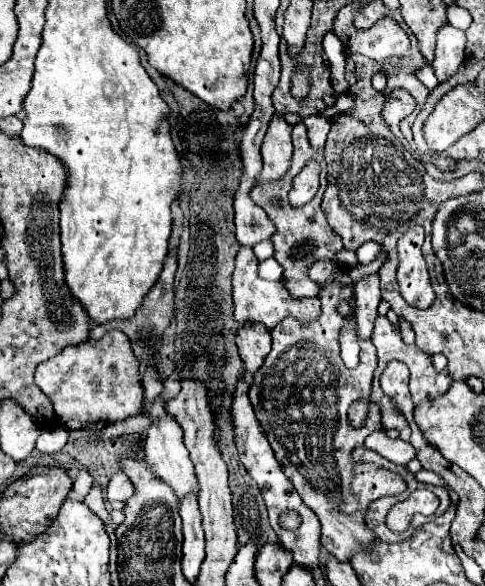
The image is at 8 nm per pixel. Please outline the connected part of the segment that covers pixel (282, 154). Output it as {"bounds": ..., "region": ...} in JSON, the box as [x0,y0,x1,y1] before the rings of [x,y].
{"bounds":[256,114,292,182],"region":[[[276,114],[270,120],[266,138],[262,142],[262,174],[256,178],[256,182],[264,180],[278,180],[286,170],[290,168],[292,158],[292,126],[284,120],[284,116]]]}

